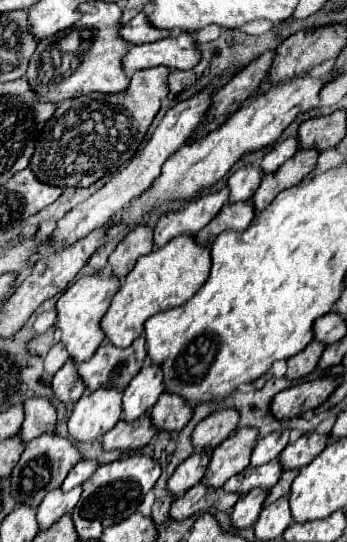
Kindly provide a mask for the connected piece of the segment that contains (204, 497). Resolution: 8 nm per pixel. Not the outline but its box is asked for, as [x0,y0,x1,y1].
[171,484,239,520]

